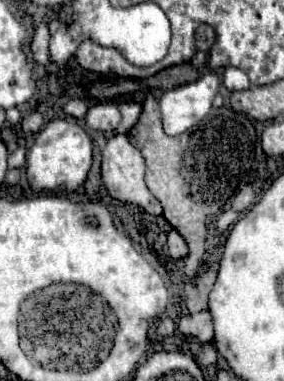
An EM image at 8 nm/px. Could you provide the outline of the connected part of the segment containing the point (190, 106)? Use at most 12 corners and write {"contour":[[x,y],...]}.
{"contour":[[207,72],[159,99],[165,133],[181,135],[209,113],[219,77]]}

